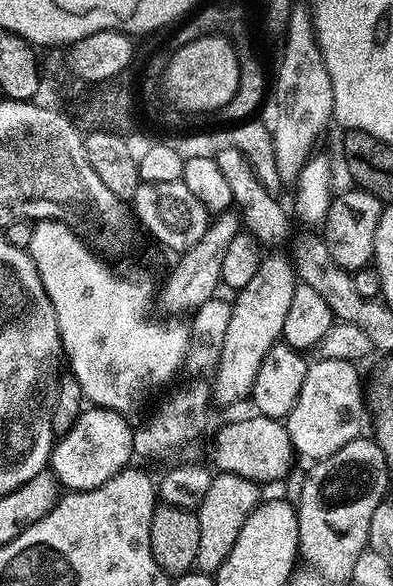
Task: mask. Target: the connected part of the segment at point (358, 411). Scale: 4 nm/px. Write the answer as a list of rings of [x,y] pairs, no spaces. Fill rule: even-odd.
[[[318,358],[311,361],[306,368],[304,376],[304,388],[300,388],[300,396],[292,408],[292,412],[285,418],[284,425],[288,436],[290,437],[291,447],[298,450],[309,460],[327,458],[332,456],[332,452],[340,452],[344,444],[352,440],[363,437],[362,421],[367,421],[368,406],[364,401],[364,382],[358,375],[359,367],[348,360],[328,360],[327,358]]]

